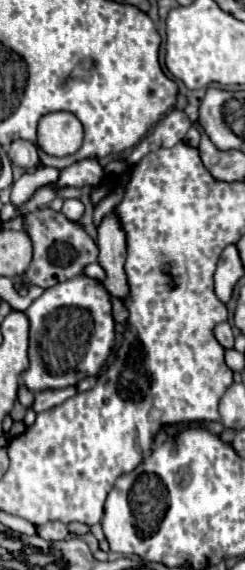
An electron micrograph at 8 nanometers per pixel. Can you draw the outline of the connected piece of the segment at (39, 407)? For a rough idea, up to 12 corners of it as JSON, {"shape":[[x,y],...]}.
{"shape":[[77,386],[35,394],[33,410],[45,412],[75,396]]}

